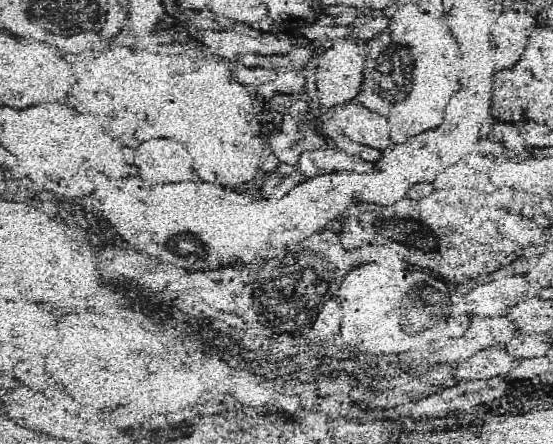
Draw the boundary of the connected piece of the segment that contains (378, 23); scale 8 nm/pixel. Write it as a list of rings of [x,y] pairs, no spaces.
[[[374,16],[370,20],[366,20],[360,28],[358,28],[358,38],[360,40],[370,40],[372,36],[376,36],[378,32],[382,32],[388,26],[388,18],[386,16]]]

